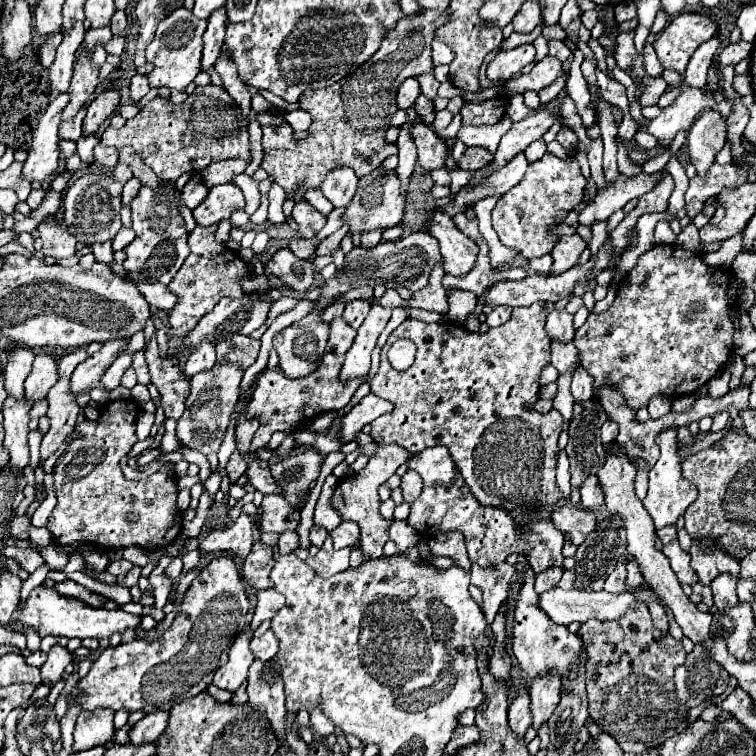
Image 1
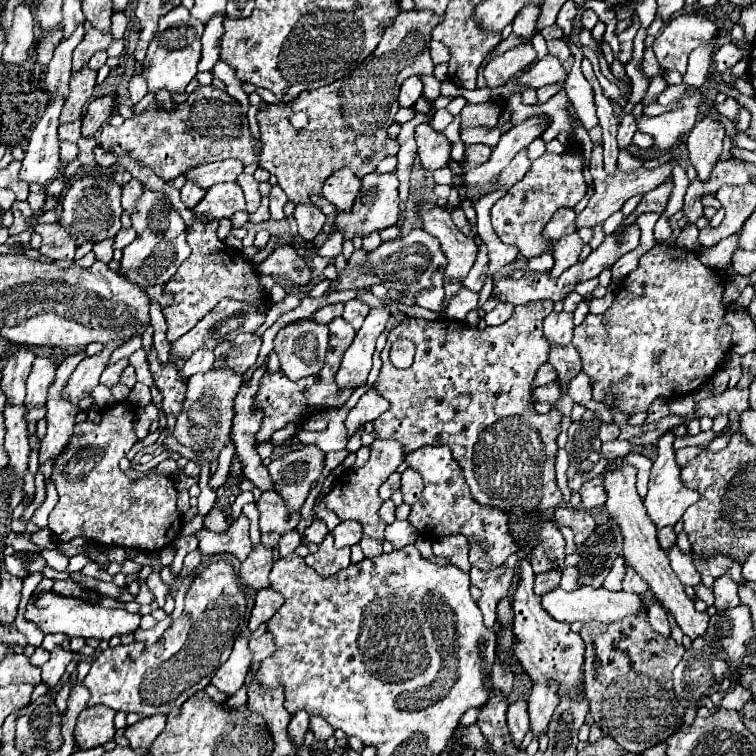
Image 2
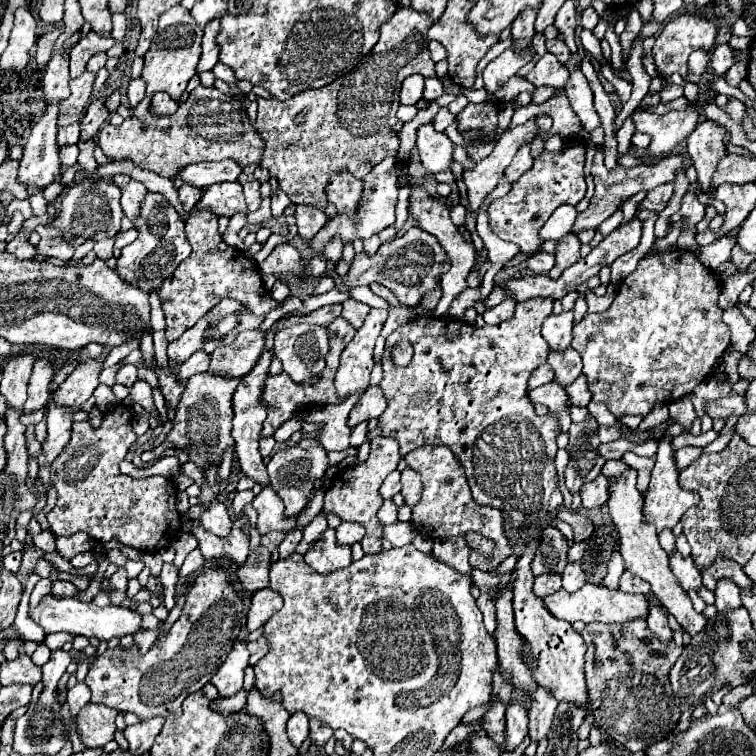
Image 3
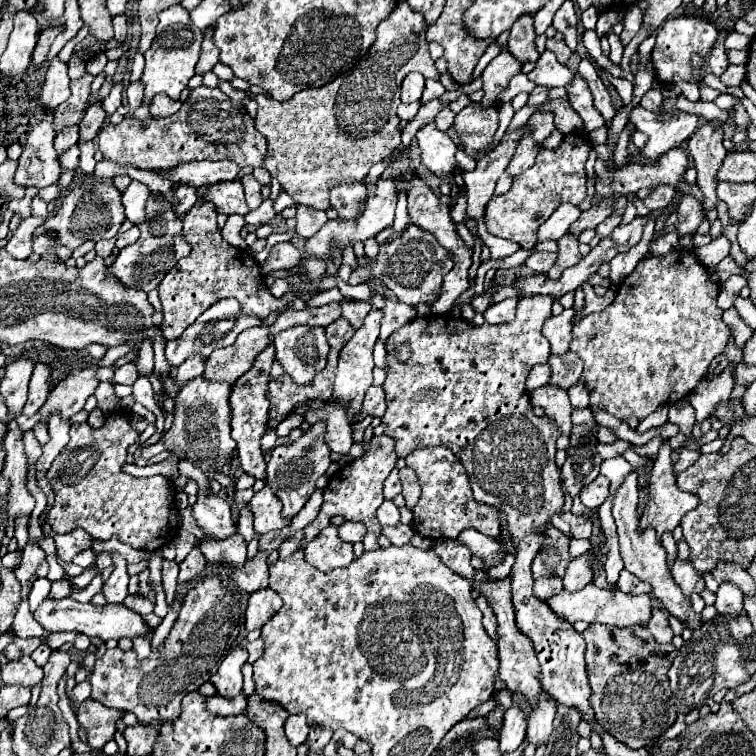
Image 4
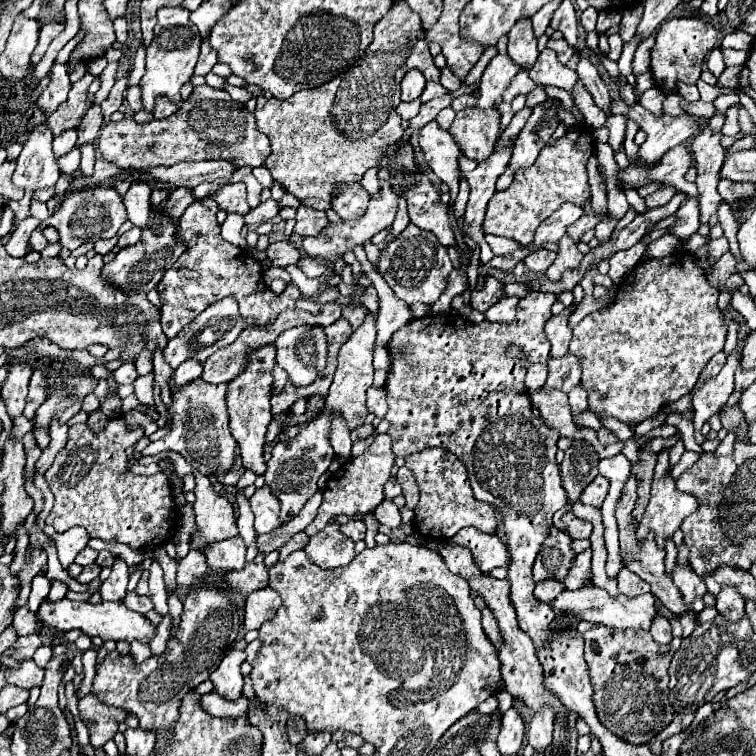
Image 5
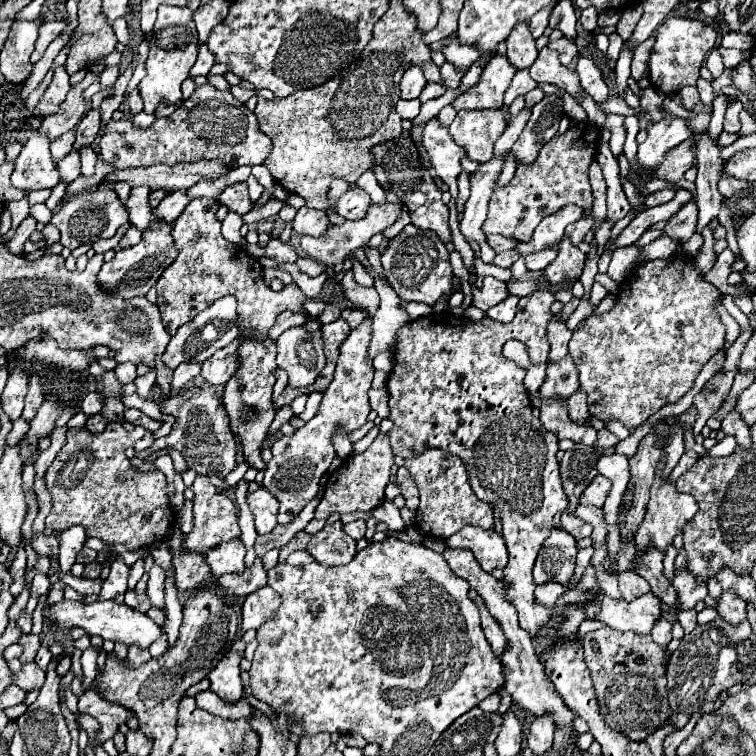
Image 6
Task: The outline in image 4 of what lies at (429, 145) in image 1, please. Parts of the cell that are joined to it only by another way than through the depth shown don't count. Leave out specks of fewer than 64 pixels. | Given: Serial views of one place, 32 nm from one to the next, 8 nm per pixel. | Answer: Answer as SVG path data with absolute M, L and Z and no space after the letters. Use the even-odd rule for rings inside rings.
M434 122L426 124L416 134L418 146L422 150L422 164L436 176L448 174L454 180L454 166L456 166L456 144L450 140L446 132L436 130Z

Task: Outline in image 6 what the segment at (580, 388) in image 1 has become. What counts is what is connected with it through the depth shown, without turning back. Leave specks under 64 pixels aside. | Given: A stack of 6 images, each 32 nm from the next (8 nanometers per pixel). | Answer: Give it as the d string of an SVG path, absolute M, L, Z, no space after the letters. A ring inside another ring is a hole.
M578 388L578 390L568 398L568 408L570 408L570 418L572 418L576 424L588 426L586 420L588 420L588 416L590 416L590 412L588 412L586 392L584 392L584 390Z

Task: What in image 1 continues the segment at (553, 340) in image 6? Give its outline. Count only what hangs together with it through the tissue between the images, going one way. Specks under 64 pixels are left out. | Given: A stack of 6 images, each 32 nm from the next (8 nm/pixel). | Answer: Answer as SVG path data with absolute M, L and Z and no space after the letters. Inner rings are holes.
M554 310L554 312L550 312L548 314L548 322L546 322L546 332L550 334L552 340L572 342L572 338L574 338L572 316L566 310Z

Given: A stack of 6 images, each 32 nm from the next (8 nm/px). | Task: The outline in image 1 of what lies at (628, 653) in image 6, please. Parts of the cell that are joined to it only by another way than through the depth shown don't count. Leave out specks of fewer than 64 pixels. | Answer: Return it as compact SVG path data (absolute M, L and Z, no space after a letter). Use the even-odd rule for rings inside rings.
M634 602L624 616L618 620L588 620L580 628L582 638L588 650L588 668L586 668L586 686L588 686L588 714L600 726L600 730L608 732L616 738L624 752L642 754L650 748L660 746L666 738L682 734L692 726L688 720L688 708L680 704L676 698L674 686L674 670L684 664L686 652L678 640L674 640L668 632L660 632L654 628L648 606L644 602Z

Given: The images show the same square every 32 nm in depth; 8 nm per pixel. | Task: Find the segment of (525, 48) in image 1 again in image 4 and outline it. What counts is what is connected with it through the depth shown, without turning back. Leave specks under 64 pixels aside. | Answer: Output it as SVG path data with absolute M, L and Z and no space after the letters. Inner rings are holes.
M504 50L500 56L496 56L496 58L486 66L486 70L482 72L484 98L482 98L480 104L482 104L482 106L500 104L498 94L506 88L508 80L520 72L522 66L524 66L524 62L520 64L520 60L516 60L516 56L512 56L508 50Z

